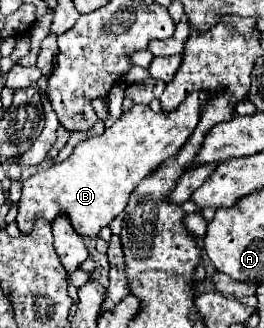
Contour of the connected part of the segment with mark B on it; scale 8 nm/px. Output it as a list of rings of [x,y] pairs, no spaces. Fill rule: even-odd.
[[[192,92],[190,96],[186,96],[186,100],[174,110],[174,112],[154,112],[150,106],[142,106],[142,104],[134,104],[128,112],[124,112],[110,128],[104,130],[102,136],[96,138],[88,138],[84,142],[80,142],[72,156],[60,164],[50,166],[48,170],[36,172],[30,178],[24,180],[22,184],[22,198],[18,204],[18,218],[16,224],[20,228],[20,232],[30,232],[36,218],[46,218],[46,220],[54,220],[58,212],[64,212],[74,230],[82,236],[98,236],[98,232],[108,226],[116,216],[122,216],[128,198],[134,190],[134,186],[138,186],[144,178],[152,176],[154,170],[158,170],[158,166],[162,166],[162,162],[166,162],[168,158],[172,158],[174,154],[180,152],[180,148],[188,142],[190,134],[194,132],[196,124],[200,122],[200,114],[202,114],[202,106],[212,98],[212,92]],[[30,180],[38,180],[38,206],[32,206],[32,198],[30,196],[30,206],[28,206],[28,190],[30,190]]]

